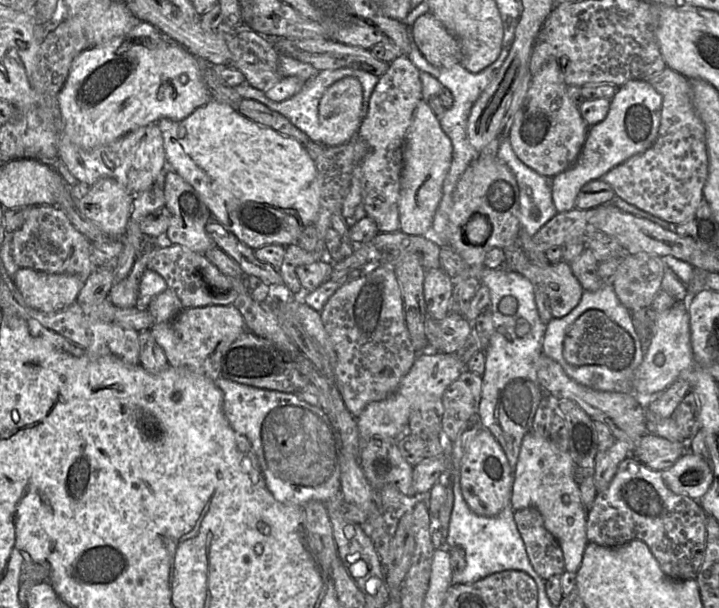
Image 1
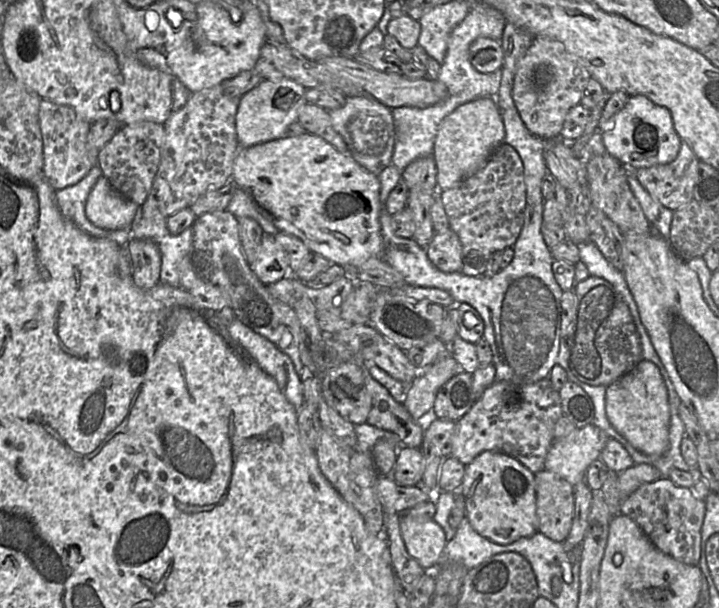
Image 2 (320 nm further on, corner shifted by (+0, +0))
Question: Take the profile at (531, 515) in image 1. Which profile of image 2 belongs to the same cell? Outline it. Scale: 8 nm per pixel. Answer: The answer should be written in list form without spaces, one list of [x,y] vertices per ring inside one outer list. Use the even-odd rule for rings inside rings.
[[[548,470],[535,473],[534,479],[538,532],[555,542],[564,542],[574,516],[574,486]]]

